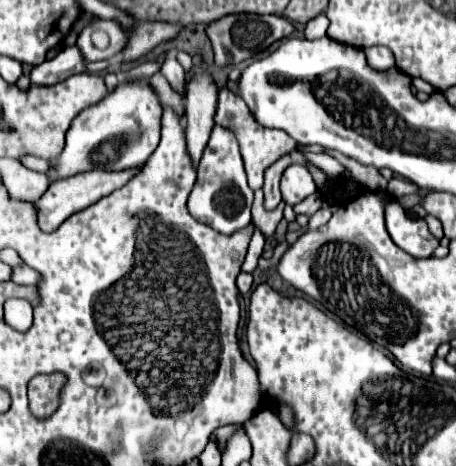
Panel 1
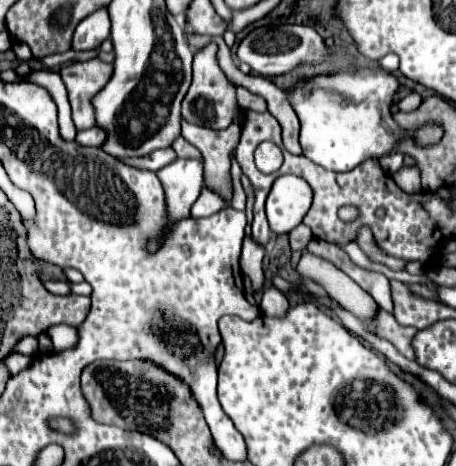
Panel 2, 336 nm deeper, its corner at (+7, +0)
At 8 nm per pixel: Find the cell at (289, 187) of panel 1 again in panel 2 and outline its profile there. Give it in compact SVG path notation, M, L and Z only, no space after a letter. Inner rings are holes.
M281 175L275 179L267 197L267 219L275 233L293 231L307 215L313 201L309 183L297 175Z

